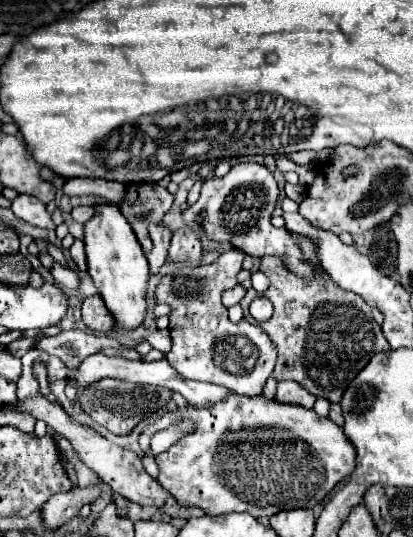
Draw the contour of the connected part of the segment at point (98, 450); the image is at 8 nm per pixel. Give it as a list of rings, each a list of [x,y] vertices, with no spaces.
[[[36,396],[36,398],[20,400],[16,406],[22,412],[32,414],[36,420],[44,420],[52,430],[56,430],[60,436],[64,436],[72,444],[72,448],[80,456],[80,460],[90,470],[94,470],[114,492],[118,492],[120,496],[128,498],[130,502],[138,502],[142,506],[156,506],[156,508],[160,508],[162,512],[166,512],[166,514],[170,514],[174,518],[198,518],[198,516],[204,516],[204,510],[198,508],[198,506],[182,506],[182,504],[176,504],[176,498],[170,496],[170,492],[156,478],[152,478],[144,470],[142,460],[132,450],[120,448],[114,442],[106,440],[102,434],[98,434],[94,428],[76,422],[74,418],[70,418],[66,414],[66,410],[58,402],[48,402],[44,396]]]

